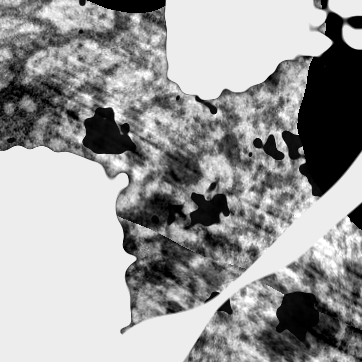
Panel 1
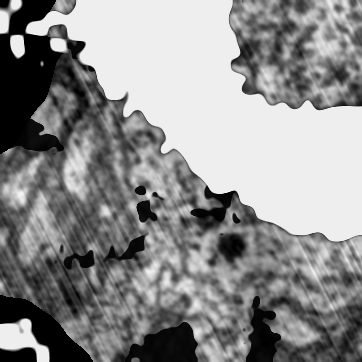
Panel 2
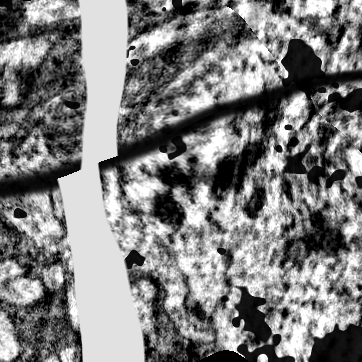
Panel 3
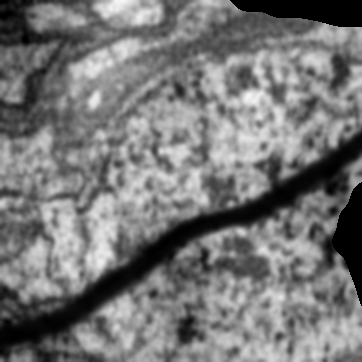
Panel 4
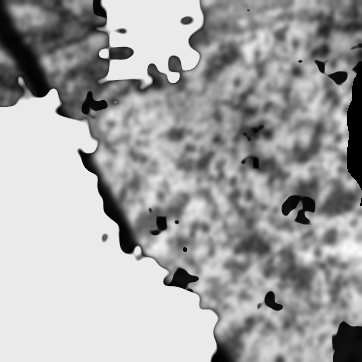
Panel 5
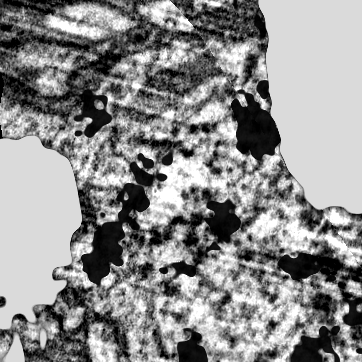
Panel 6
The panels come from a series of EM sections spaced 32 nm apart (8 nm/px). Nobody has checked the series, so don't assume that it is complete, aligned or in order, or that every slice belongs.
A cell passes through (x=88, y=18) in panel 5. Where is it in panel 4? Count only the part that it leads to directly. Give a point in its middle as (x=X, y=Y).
(x=132, y=9)

